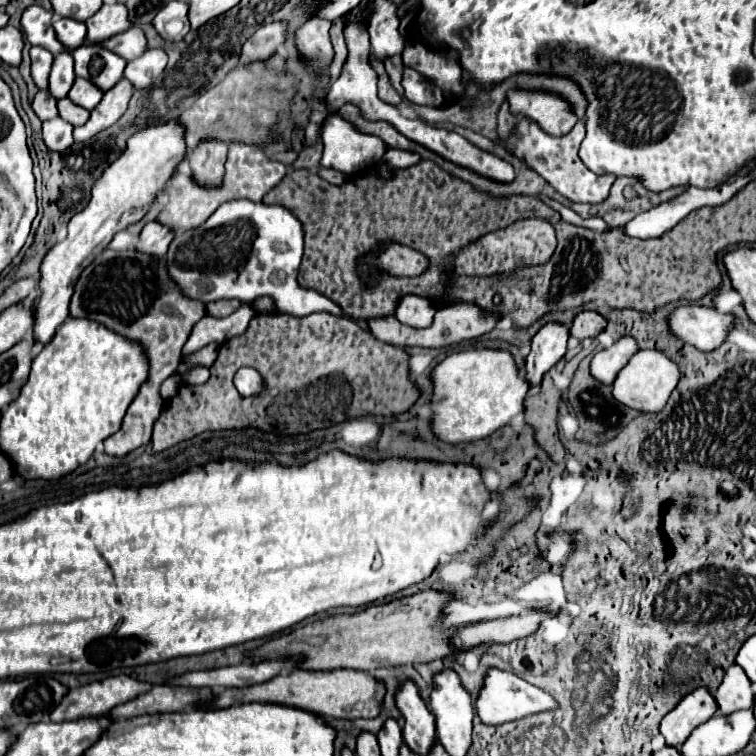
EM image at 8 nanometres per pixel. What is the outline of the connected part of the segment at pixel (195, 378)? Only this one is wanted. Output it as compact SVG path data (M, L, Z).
M205 367L193 368L187 373L187 383L189 385L204 384L210 377L210 371Z

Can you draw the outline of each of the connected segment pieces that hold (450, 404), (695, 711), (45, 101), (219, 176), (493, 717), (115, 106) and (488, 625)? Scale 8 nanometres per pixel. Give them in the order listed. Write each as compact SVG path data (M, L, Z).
M477 348L447 356L431 372L431 430L437 440L447 444L473 442L491 436L511 418L523 412L527 382L517 374L515 360L505 350Z
M697 688L687 694L663 720L661 734L667 746L681 748L689 734L703 722L707 722L717 712L717 702L709 688Z
M39 90L33 100L33 110L41 120L49 120L57 116L57 98L49 94L49 90Z
M203 142L195 148L189 158L191 176L203 188L217 188L223 182L225 174L227 144L225 142Z
M489 668L485 672L483 686L481 686L481 690L477 694L477 700L475 700L477 716L481 718L483 724L489 724L489 726L497 726L497 724L503 724L503 722L519 720L523 716L545 712L545 710L553 710L553 708L557 708L557 702L553 700L553 696L549 696L541 688L525 682L517 674L507 672L507 670L497 670L497 668Z
M121 78L117 86L113 86L103 94L103 100L97 104L97 108L91 110L91 118L81 128L73 130L75 142L87 142L101 130L113 126L125 114L131 96L133 96L133 84L127 78Z
M547 610L543 612L531 612L525 616L509 616L509 618L497 618L497 620L487 620L479 622L473 626L467 626L461 630L461 640L463 648L487 644L487 642L511 642L517 638L523 638L539 628L545 616L551 616L553 612Z

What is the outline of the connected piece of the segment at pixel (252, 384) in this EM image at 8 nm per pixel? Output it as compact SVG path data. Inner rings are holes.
M251 367L240 368L236 372L233 382L243 397L257 395L263 389L263 379L261 375Z

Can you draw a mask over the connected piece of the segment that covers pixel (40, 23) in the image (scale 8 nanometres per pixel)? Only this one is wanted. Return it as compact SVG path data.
M29 6L23 12L21 18L21 26L25 28L27 40L31 42L31 46L41 46L47 48L51 54L61 54L61 52L69 52L65 50L65 46L61 46L61 42L55 36L55 30L51 26L51 16L53 12L41 8L41 6Z

